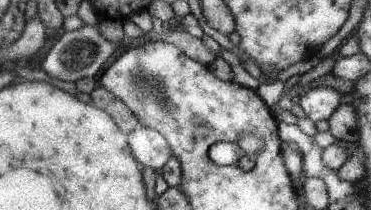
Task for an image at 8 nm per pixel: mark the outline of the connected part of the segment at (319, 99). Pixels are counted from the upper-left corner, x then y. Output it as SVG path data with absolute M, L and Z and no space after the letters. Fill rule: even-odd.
M318 86L318 88L310 88L300 97L299 104L306 116L313 122L318 122L318 120L329 120L340 108L342 94L336 92L334 88L328 88L328 86L320 88Z

